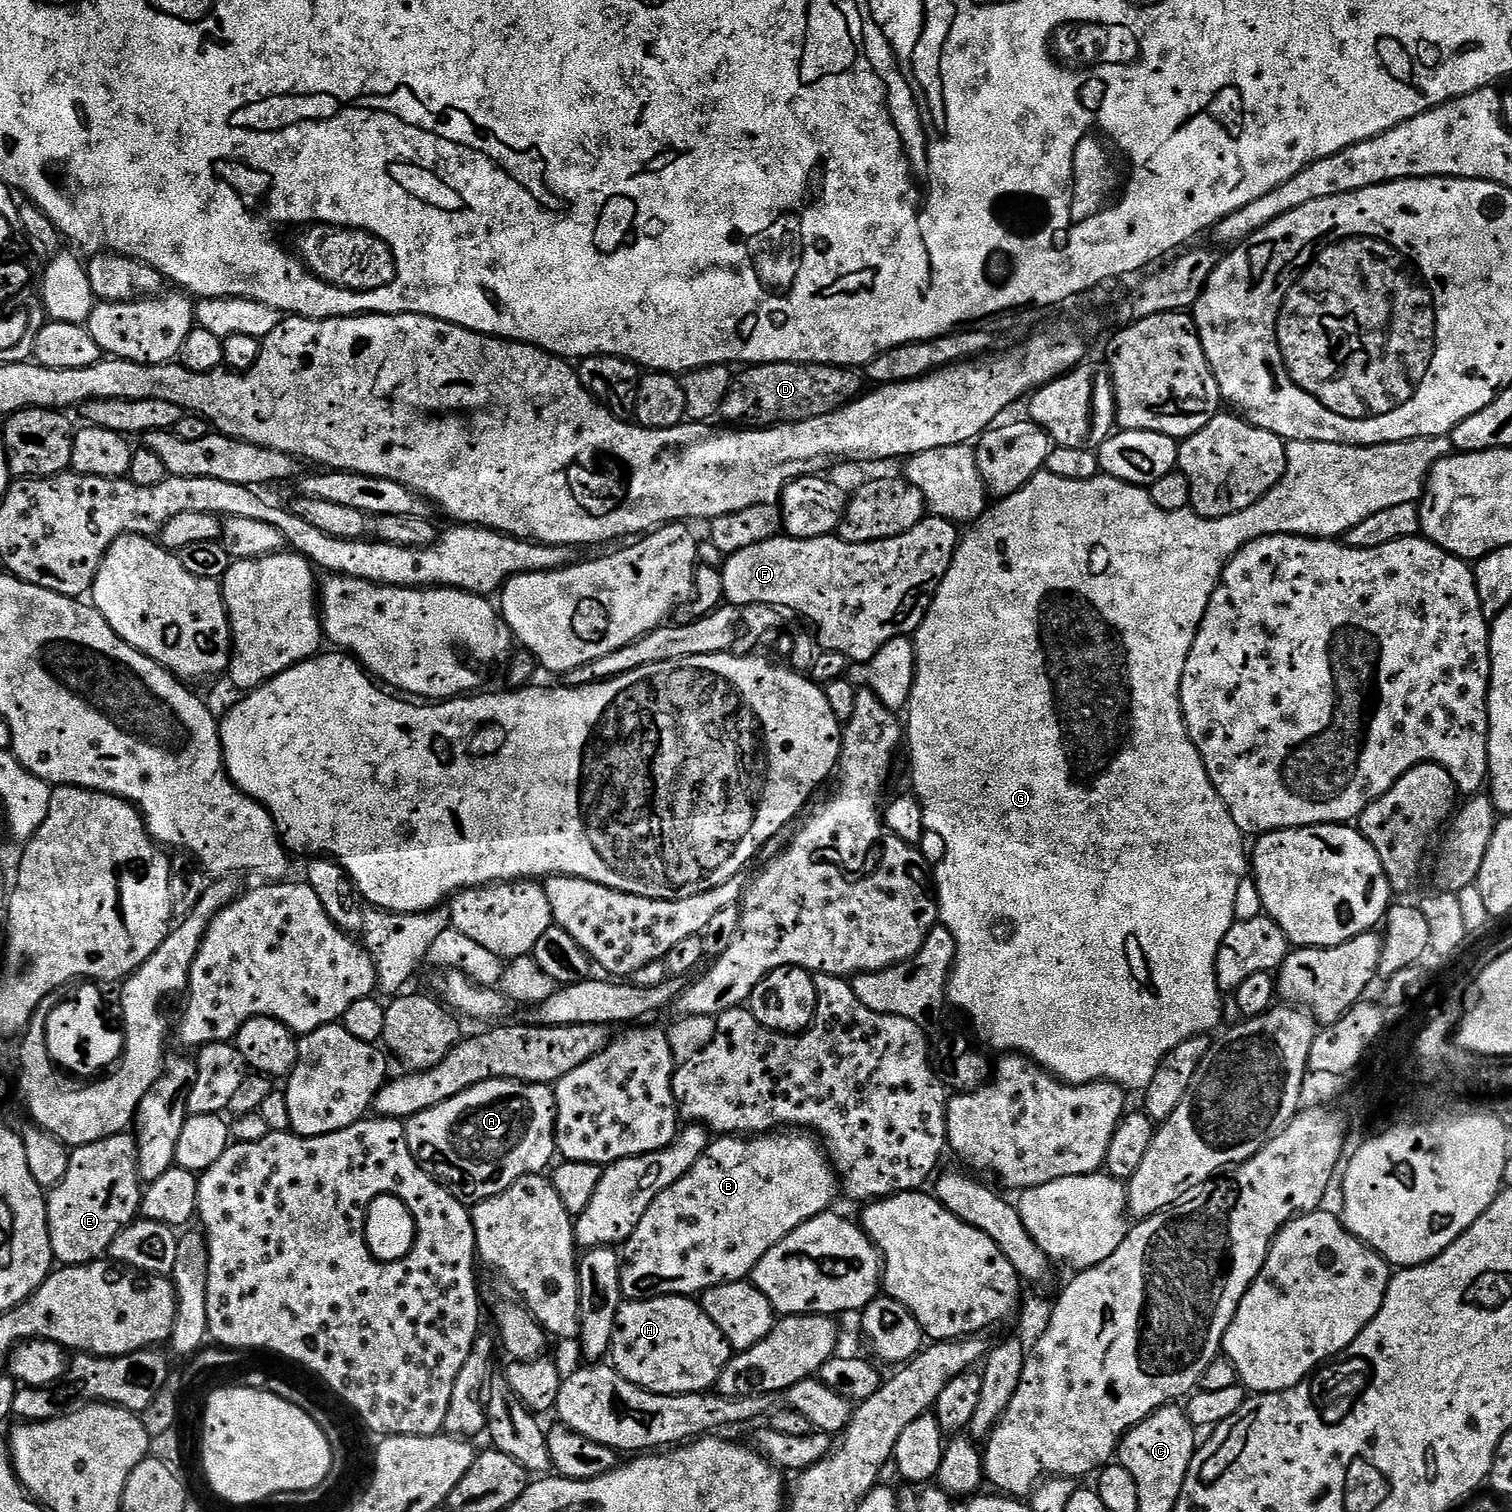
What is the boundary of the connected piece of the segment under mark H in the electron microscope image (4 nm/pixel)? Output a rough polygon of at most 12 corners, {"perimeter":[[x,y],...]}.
{"perimeter":[[687,1296],[624,1300],[611,1367],[707,1393],[733,1355]]}

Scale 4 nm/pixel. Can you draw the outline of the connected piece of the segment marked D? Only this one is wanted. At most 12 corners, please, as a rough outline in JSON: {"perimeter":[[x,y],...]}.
{"perimeter":[[753,364],[728,388],[727,423],[771,428],[861,395],[836,364]]}

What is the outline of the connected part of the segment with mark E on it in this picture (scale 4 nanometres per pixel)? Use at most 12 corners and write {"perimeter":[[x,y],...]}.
{"perimeter":[[135,1135],[70,1152],[53,1257],[91,1264],[137,1219]]}

